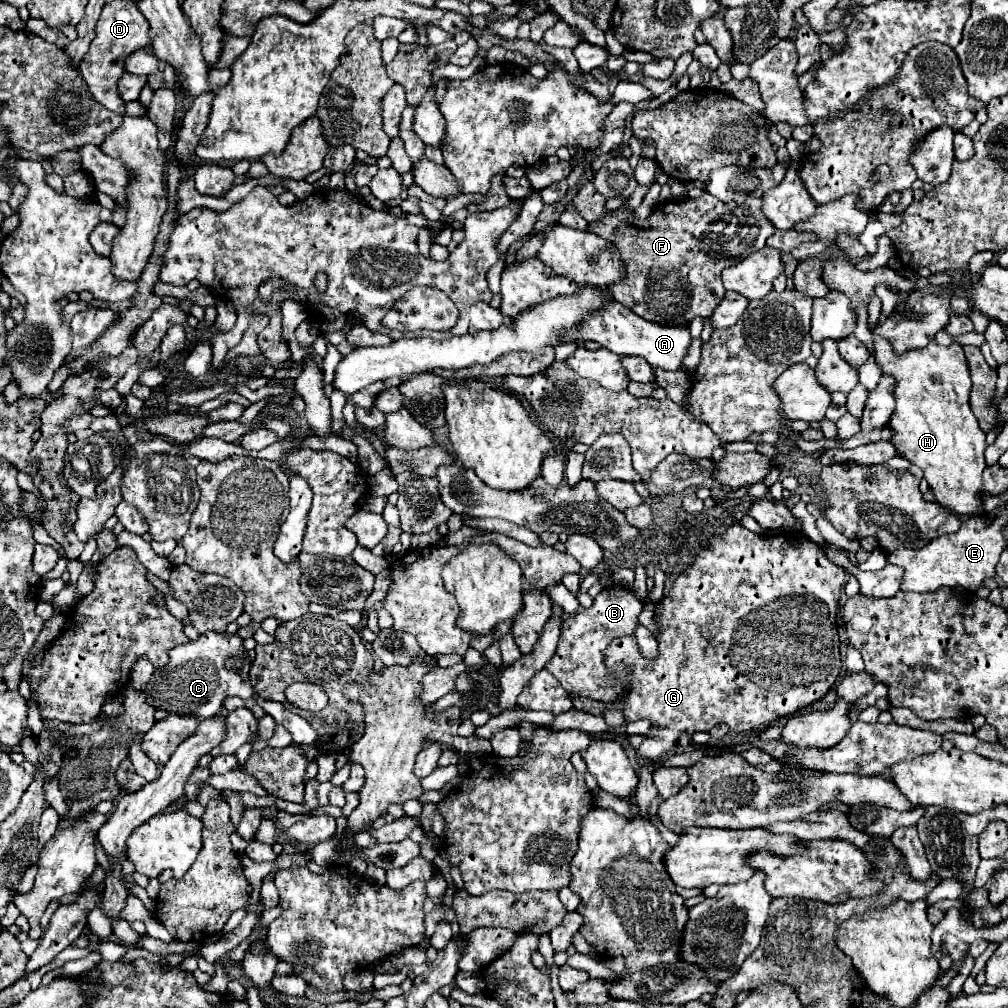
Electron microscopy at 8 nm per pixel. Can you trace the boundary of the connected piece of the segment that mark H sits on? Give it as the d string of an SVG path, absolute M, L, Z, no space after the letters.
M874 334L872 340L876 366L882 376L892 376L896 380L892 388L896 410L888 422L892 432L890 442L896 448L896 456L906 458L924 472L924 480L934 492L936 502L948 510L960 516L984 512L980 486L982 470L986 468L986 434L980 432L976 416L972 416L968 406L972 380L962 346L958 342L940 346L932 336L924 348L896 354L890 340Z

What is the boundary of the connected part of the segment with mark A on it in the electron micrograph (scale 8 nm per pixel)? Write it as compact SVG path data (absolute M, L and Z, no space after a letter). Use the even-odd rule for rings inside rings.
M620 302L606 304L600 312L594 312L588 320L584 320L584 324L580 324L580 328L572 330L568 338L578 342L594 340L618 356L642 356L650 366L658 366L670 372L682 370L682 360L686 358L692 344L688 324L654 324L636 316Z

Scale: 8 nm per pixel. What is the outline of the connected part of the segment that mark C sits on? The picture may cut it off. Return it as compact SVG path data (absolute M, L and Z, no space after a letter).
M206 632L194 642L172 648L168 654L168 666L160 668L160 672L154 672L144 690L148 704L154 708L164 708L170 714L194 714L198 718L212 718L228 696L240 696L242 700L250 698L250 658L242 642L244 638L240 634Z

